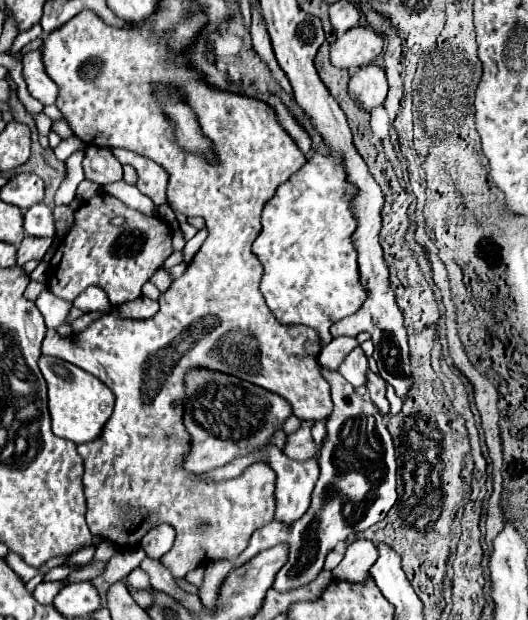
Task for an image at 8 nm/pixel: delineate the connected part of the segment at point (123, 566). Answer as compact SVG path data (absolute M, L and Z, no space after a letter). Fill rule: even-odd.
M136 548L136 550L126 550L126 552L116 552L112 556L112 560L108 562L106 566L106 572L104 572L104 580L114 584L116 580L122 580L122 576L128 576L134 568L140 566L140 562L146 558L144 550L142 548Z

